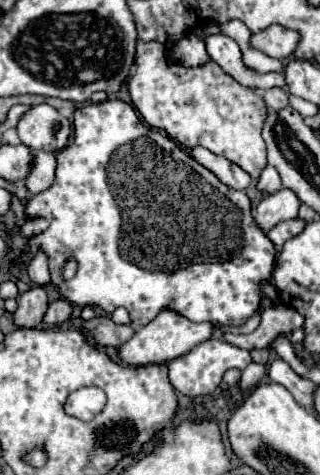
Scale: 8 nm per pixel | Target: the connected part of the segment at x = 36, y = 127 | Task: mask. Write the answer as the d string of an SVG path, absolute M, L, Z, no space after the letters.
M39 104L21 118L17 132L21 142L33 150L59 152L69 142L71 124L49 104Z

